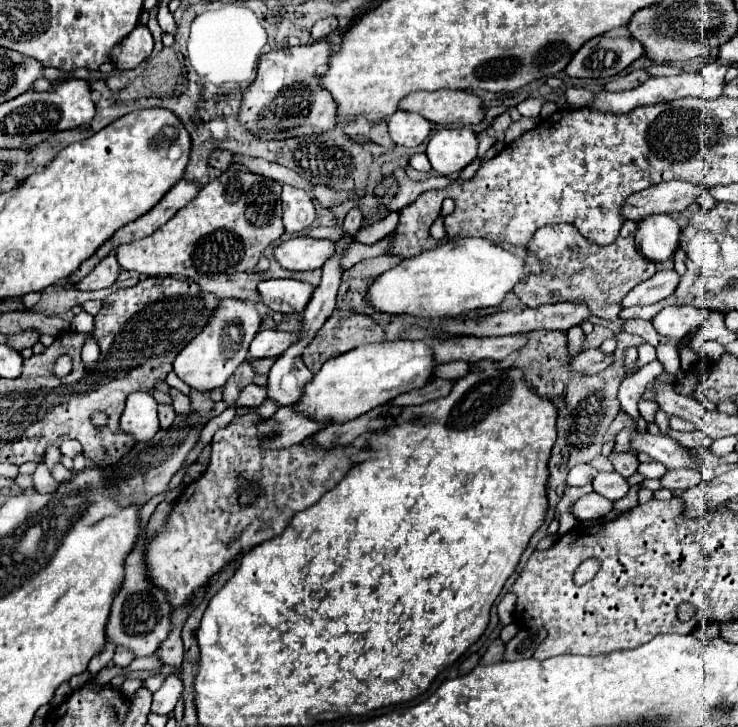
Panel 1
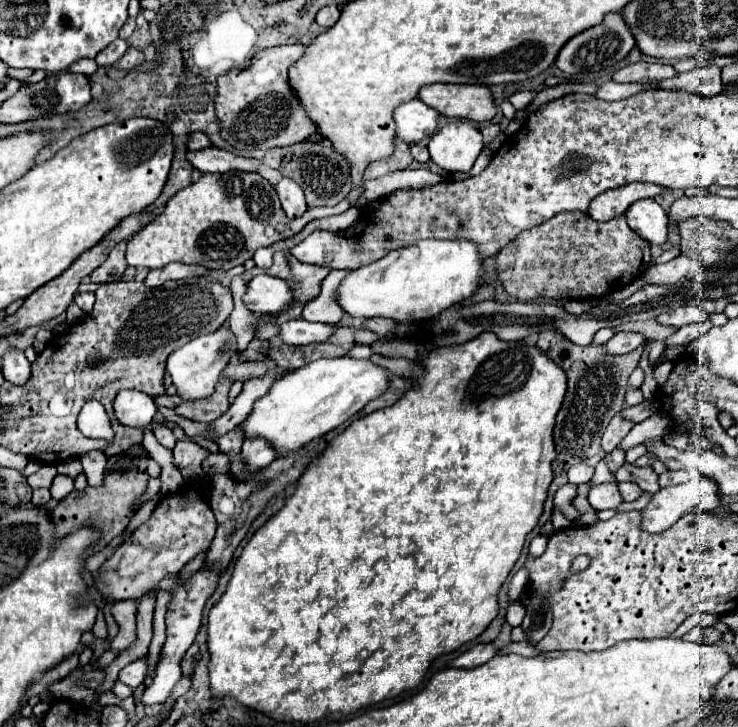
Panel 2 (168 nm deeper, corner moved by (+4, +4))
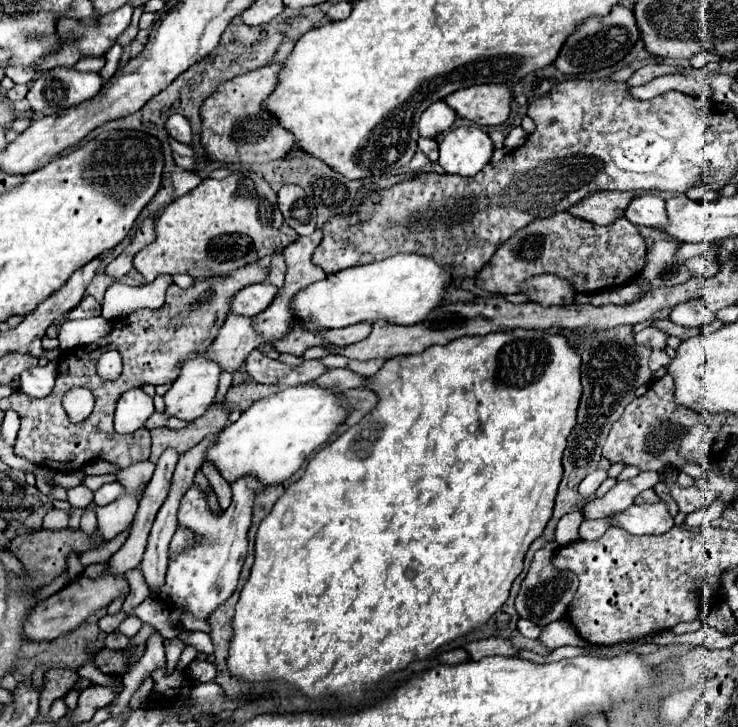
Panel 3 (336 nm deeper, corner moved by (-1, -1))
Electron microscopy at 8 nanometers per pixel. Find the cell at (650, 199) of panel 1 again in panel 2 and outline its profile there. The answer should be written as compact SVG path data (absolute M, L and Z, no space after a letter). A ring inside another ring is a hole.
M632 183L632 185L616 187L592 199L588 213L594 221L610 221L616 215L622 215L634 201L656 197L660 193L664 193L664 189L652 183Z

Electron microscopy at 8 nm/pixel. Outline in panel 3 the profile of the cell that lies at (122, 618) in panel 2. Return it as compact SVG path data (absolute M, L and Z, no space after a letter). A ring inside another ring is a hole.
M139 568L129 570L125 576L127 576L129 584L131 584L131 592L129 592L127 598L125 598L121 612L125 612L127 616L133 616L133 610L149 596L149 588L145 588L145 580L143 580Z

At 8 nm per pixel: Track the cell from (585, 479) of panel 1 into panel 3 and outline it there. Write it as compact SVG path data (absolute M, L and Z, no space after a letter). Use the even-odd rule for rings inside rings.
M597 468L591 474L587 474L581 484L579 484L579 494L581 496L591 496L595 494L595 490L601 486L601 482L607 478L607 470L605 468Z

